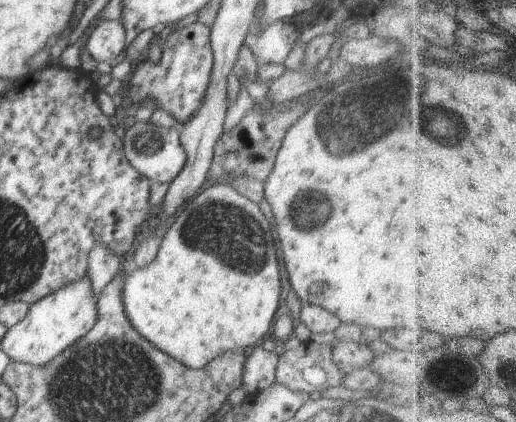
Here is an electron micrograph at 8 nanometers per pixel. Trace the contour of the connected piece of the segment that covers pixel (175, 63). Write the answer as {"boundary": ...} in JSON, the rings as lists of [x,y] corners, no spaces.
{"boundary":[[[194,22],[183,27],[178,32],[168,36],[162,41],[162,58],[159,64],[150,60],[134,63],[126,80],[127,105],[135,109],[147,96],[154,96],[158,109],[163,108],[174,114],[178,121],[176,128],[179,130],[184,123],[200,109],[207,92],[211,71],[213,68],[213,51],[211,46],[211,30],[200,22]]]}

